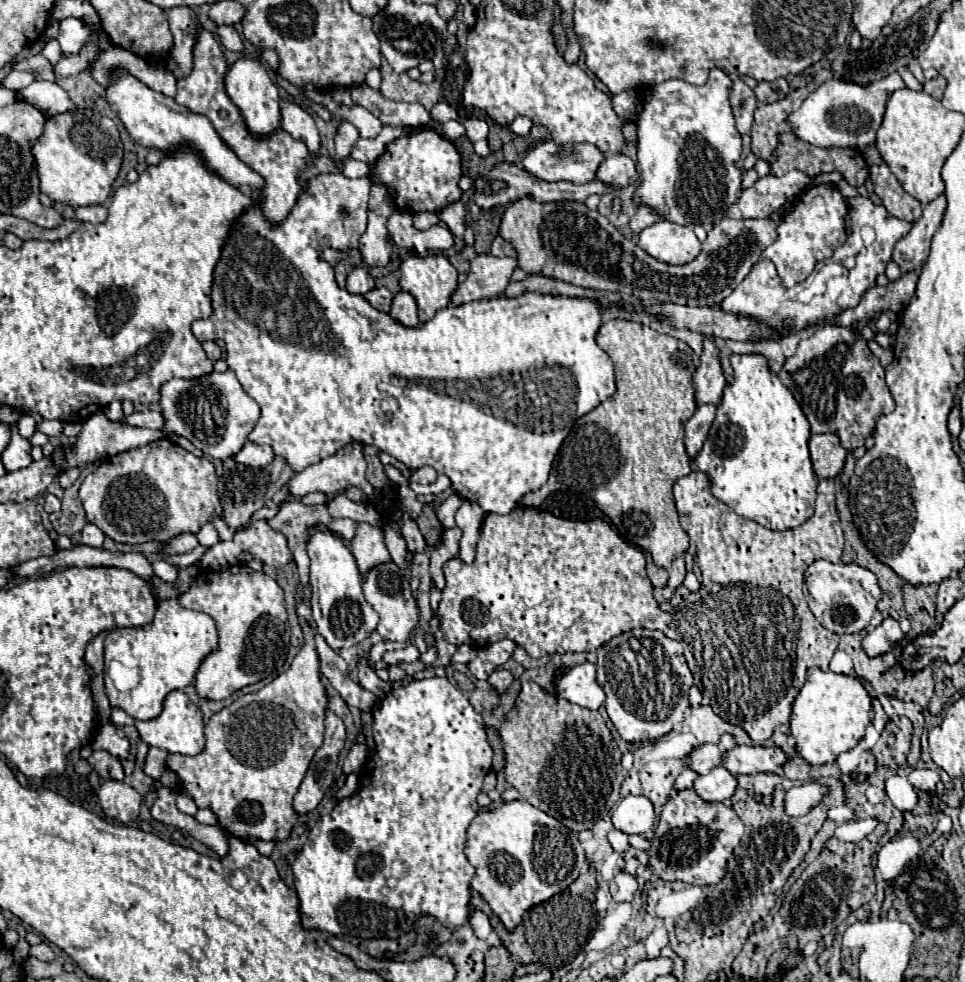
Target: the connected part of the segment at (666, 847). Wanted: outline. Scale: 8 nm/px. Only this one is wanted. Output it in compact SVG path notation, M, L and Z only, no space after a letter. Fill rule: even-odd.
M693 789L671 797L661 811L659 827L649 839L649 867L663 881L683 881L689 885L715 885L725 875L727 859L743 835L743 823L737 813L723 803L703 801Z

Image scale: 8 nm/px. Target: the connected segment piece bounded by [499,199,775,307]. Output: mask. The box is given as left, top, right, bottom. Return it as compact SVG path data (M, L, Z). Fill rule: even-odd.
M517 199L509 203L499 233L503 239L509 239L517 249L519 267L527 273L541 273L555 277L579 287L595 291L615 291L621 295L635 295L641 301L663 301L689 307L717 307L733 289L747 277L751 267L759 261L761 251L775 241L775 223L769 219L729 219L723 217L703 241L703 249L691 263L669 265L653 259L643 249L639 249L631 239L625 239L619 229L615 229L599 211L591 211L585 203L559 201L559 203L535 203L535 199Z

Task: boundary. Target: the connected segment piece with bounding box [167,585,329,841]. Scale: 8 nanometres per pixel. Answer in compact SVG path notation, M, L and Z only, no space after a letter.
M299 585L295 599L305 645L291 667L261 691L243 695L215 713L205 725L207 745L199 755L169 755L167 761L167 767L179 775L181 789L195 799L197 807L211 809L223 829L245 841L289 837L297 821L293 797L315 751L323 745L329 697L321 683L319 655L315 651L309 585Z

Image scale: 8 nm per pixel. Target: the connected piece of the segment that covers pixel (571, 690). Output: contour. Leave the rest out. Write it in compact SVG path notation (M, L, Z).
M589 661L563 673L557 679L557 693L561 699L567 699L585 709L599 709L605 701L605 693L595 681L595 665Z

